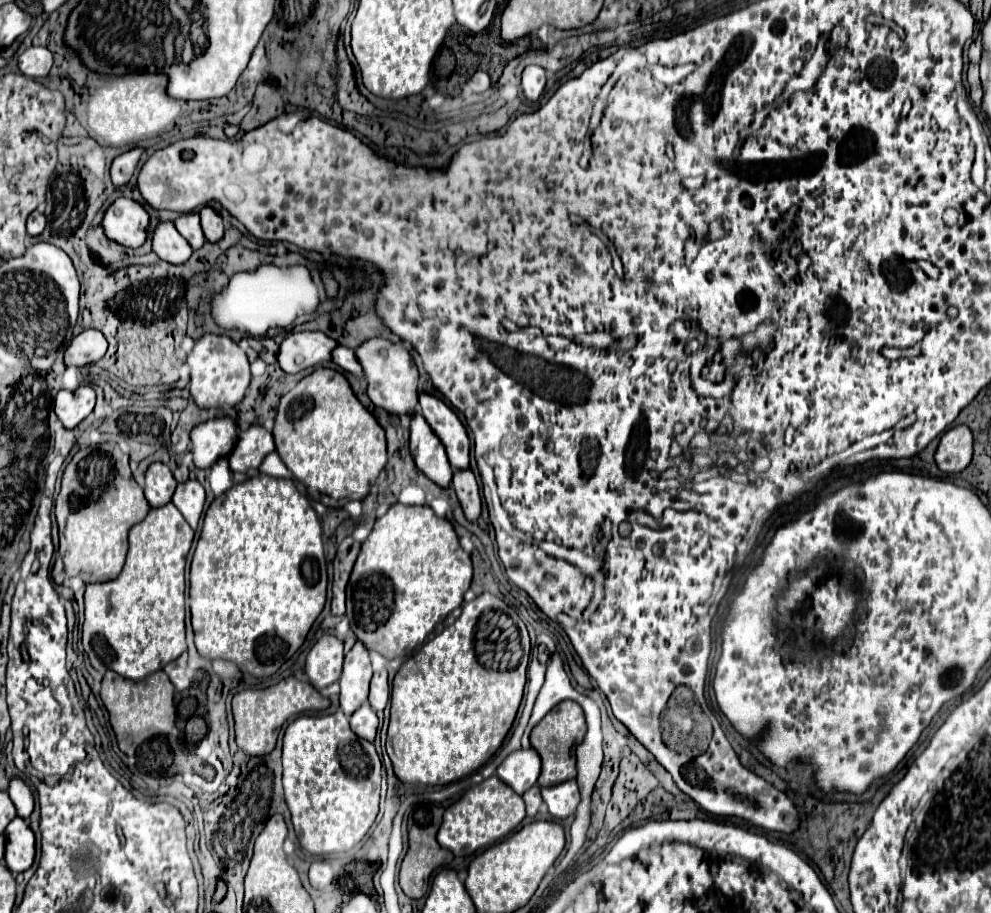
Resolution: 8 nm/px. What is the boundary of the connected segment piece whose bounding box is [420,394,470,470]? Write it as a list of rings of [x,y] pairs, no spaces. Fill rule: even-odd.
[[[420,394],[420,412],[442,440],[452,468],[470,468],[470,438],[456,412],[432,394]]]

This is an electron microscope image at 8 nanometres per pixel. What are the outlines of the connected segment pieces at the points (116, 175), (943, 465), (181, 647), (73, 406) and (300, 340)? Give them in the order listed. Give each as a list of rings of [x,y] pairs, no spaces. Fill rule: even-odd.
[[[132,148],[132,150],[122,152],[120,156],[114,158],[112,170],[110,170],[110,172],[112,172],[112,182],[114,182],[114,186],[120,188],[120,186],[126,186],[126,184],[130,182],[132,174],[136,172],[136,164],[138,164],[142,152],[144,152],[144,148]]]
[[[968,426],[950,428],[938,444],[936,464],[942,472],[962,472],[972,462],[972,432]]]
[[[166,504],[166,506],[160,506],[160,508],[150,508],[148,516],[140,524],[132,526],[132,530],[130,530],[130,548],[128,548],[126,564],[124,564],[120,576],[116,580],[110,580],[110,582],[88,584],[86,586],[86,592],[84,592],[82,646],[84,646],[84,652],[90,658],[90,664],[94,666],[96,672],[104,674],[106,670],[114,670],[116,674],[120,674],[120,676],[124,676],[128,680],[142,680],[148,674],[164,668],[168,662],[172,662],[172,658],[178,658],[182,652],[186,652],[187,644],[186,640],[184,640],[184,588],[186,588],[186,582],[184,582],[184,566],[186,566],[186,556],[188,556],[188,550],[190,550],[193,540],[194,530],[188,526],[188,522],[184,520],[184,516],[178,512],[178,508],[174,504]]]
[[[82,386],[76,392],[60,390],[54,400],[54,412],[64,424],[64,428],[74,428],[86,416],[92,414],[96,406],[96,392],[90,386]]]
[[[294,332],[280,344],[278,364],[284,372],[296,374],[308,366],[330,362],[336,346],[338,342],[324,332]]]

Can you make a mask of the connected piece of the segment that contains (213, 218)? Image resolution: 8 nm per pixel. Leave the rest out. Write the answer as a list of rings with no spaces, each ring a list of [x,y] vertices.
[[[202,208],[200,210],[200,218],[202,218],[202,230],[208,242],[218,242],[224,236],[224,224],[222,218],[212,210],[212,208]]]

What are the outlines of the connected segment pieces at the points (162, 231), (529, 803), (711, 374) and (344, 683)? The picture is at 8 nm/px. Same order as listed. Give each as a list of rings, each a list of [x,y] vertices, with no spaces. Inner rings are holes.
[[[172,222],[158,224],[152,238],[152,250],[170,264],[184,264],[192,256],[190,244],[178,234]]]
[[[532,786],[528,792],[522,794],[522,798],[524,798],[524,802],[526,802],[526,814],[528,814],[530,818],[534,818],[536,812],[538,812],[538,808],[540,808],[540,804],[542,804],[540,786]]]
[[[714,350],[714,354],[708,358],[706,362],[706,368],[702,368],[702,376],[706,380],[712,380],[712,382],[722,382],[724,376],[726,376],[726,366],[722,362],[722,356],[718,350]]]
[[[356,642],[354,648],[344,658],[344,672],[340,676],[340,708],[346,716],[352,716],[368,700],[368,684],[372,678],[372,664],[368,650],[362,642]]]

